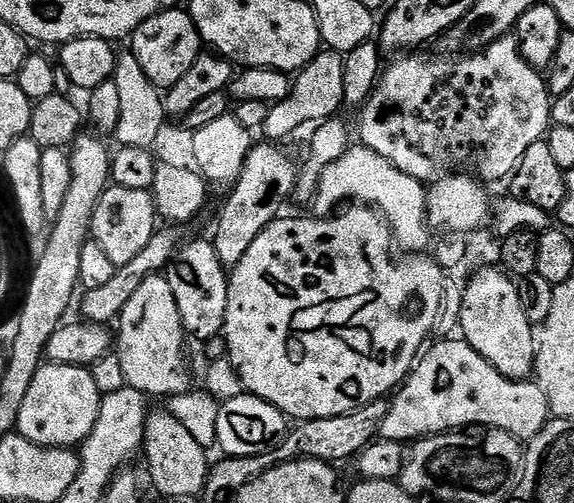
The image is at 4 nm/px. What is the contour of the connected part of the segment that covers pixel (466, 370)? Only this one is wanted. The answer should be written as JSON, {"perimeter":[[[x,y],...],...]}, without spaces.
{"perimeter":[[[461,338],[442,340],[439,344],[433,344],[431,343],[421,353],[410,375],[393,393],[388,418],[384,418],[382,423],[381,439],[417,442],[427,436],[466,430],[471,426],[499,428],[512,434],[520,442],[529,442],[536,434],[540,434],[540,430],[551,419],[551,415],[548,398],[537,382],[531,382],[529,379],[508,379],[504,374],[500,374],[500,370],[496,370],[496,366],[489,364],[473,346]]]}

